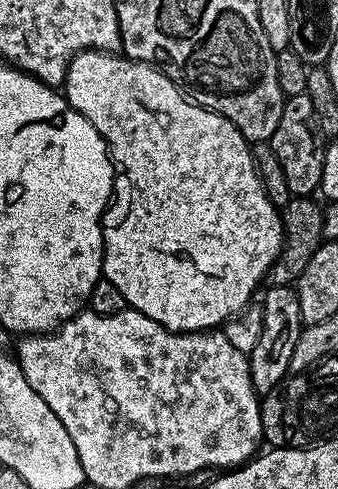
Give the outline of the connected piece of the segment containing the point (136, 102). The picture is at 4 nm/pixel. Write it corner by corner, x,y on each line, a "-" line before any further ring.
86,49
85,52
78,53
69,63
67,77
61,89
68,103
78,113
85,115
85,119
89,119
93,127
97,127
97,131
107,143
112,162
122,172
123,169
127,172
127,177
135,188
136,197
131,201
131,210
128,211
127,218
112,229
110,226
103,234
103,277
109,283
113,283
113,287
117,287
121,295
125,295
130,308
161,323
161,327
169,331
205,333
218,330
230,317
235,317
245,306
252,304
254,297
251,296
254,295
255,288
259,284
264,284
271,265
278,259
283,249
283,219
280,210
271,202
261,183
255,166
255,157
251,153
251,145
243,138
241,131
237,131
232,121
211,109
192,103
183,90
174,81
170,81
158,67
147,65
143,61
133,61
119,53
104,53
102,49

